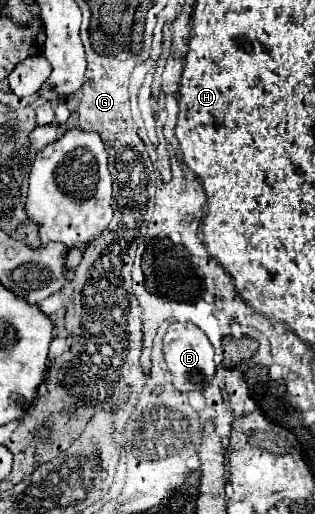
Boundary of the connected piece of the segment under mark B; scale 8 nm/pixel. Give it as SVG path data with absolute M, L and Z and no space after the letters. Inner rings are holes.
M172 323L166 331L164 337L164 355L168 361L168 369L172 373L172 383L180 389L180 391L196 391L196 389L204 389L216 369L214 363L214 347L210 345L206 333L196 327L194 323Z

